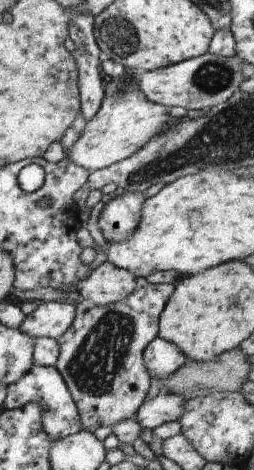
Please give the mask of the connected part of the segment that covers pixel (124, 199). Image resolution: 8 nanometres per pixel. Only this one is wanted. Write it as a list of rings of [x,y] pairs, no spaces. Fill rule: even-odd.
[[[125,192],[105,206],[99,217],[99,228],[108,241],[114,237],[126,240],[135,233],[141,221],[143,204],[147,200],[140,193]]]

